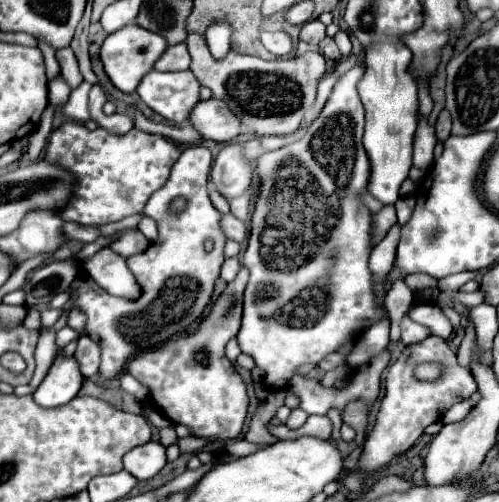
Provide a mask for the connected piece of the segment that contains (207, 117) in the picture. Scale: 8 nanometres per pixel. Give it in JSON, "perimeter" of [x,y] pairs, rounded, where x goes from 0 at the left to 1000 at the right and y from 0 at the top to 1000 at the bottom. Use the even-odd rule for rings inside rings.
{"perimeter":[[[439,197],[399,201],[379,229],[379,245],[407,277],[427,281],[463,281],[483,261],[479,237]]]}

